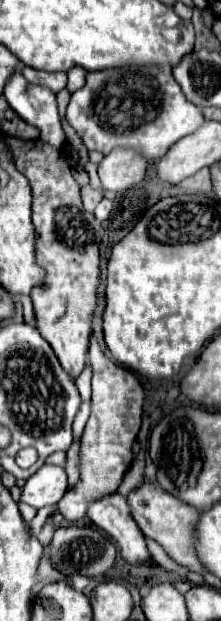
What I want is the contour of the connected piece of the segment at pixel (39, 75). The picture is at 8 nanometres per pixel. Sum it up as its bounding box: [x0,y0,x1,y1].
[21,66,67,94]

